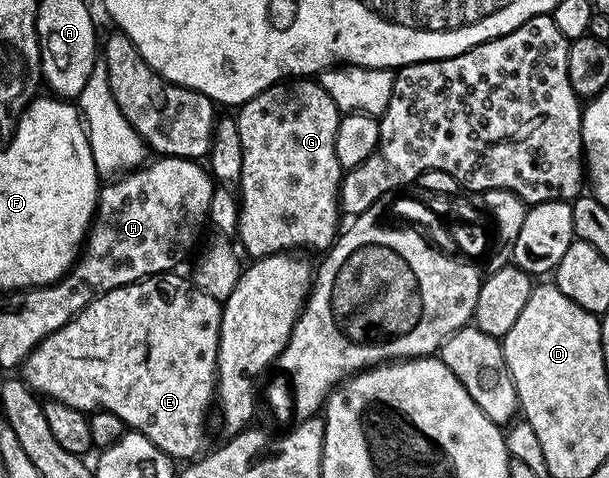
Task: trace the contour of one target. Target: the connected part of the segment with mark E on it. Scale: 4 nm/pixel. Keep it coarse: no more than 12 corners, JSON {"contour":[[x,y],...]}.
{"contour":[[108,290],[31,350],[46,400],[203,451],[222,304]]}

